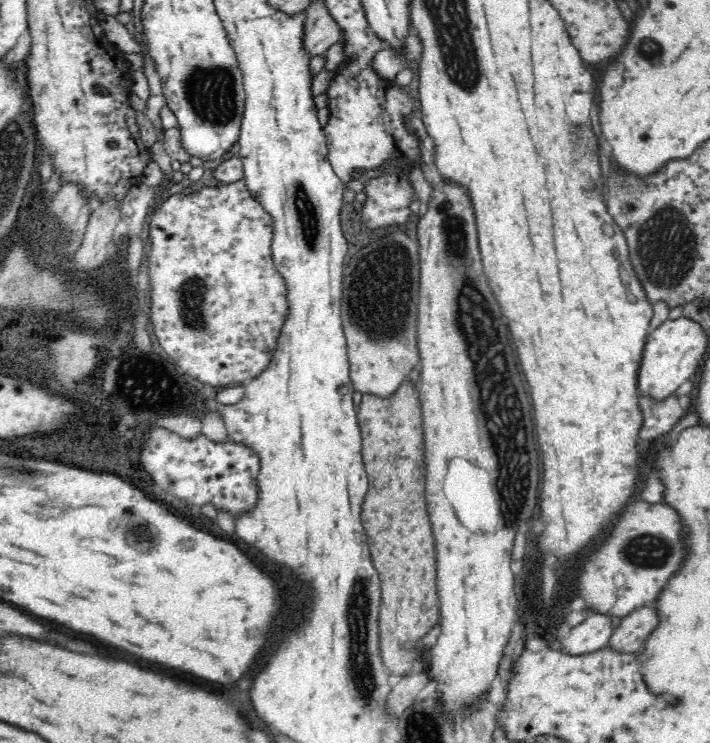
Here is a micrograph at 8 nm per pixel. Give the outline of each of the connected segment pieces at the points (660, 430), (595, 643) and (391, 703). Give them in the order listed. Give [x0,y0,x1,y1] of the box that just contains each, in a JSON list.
[[638,395,684,441],[560,613,613,656],[388,667,430,716]]

